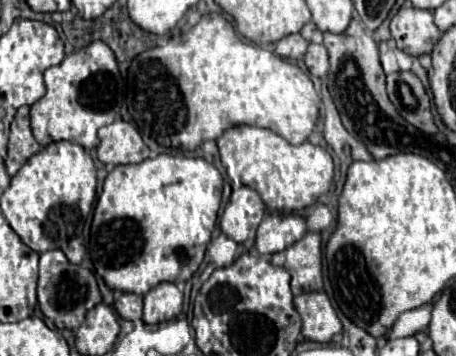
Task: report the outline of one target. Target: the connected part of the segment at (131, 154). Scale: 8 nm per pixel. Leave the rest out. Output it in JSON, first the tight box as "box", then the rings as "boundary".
{"box":[98,120,144,164],"boundary":[[[116,120],[114,124],[102,126],[98,130],[98,160],[104,164],[134,164],[144,160],[144,142],[138,130],[124,122]]]}

